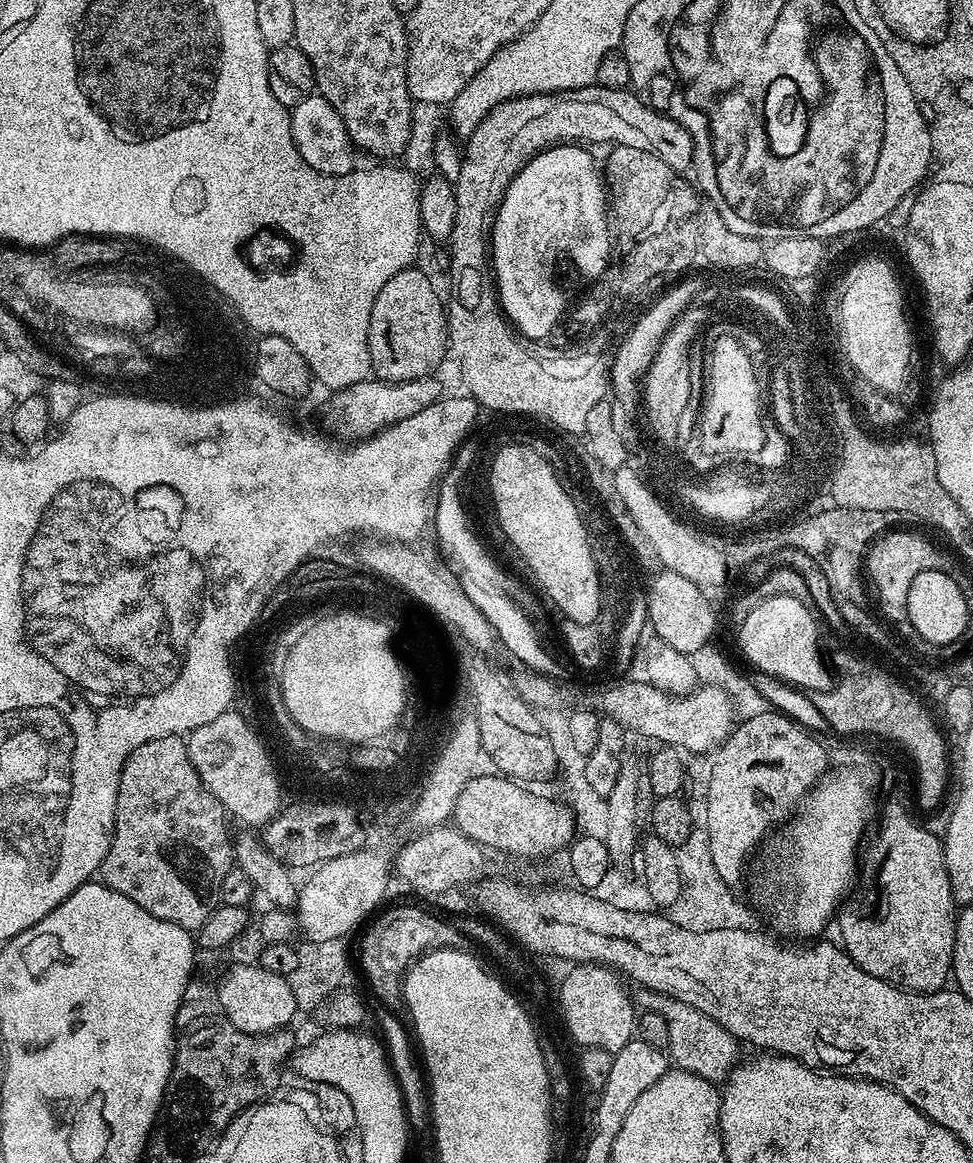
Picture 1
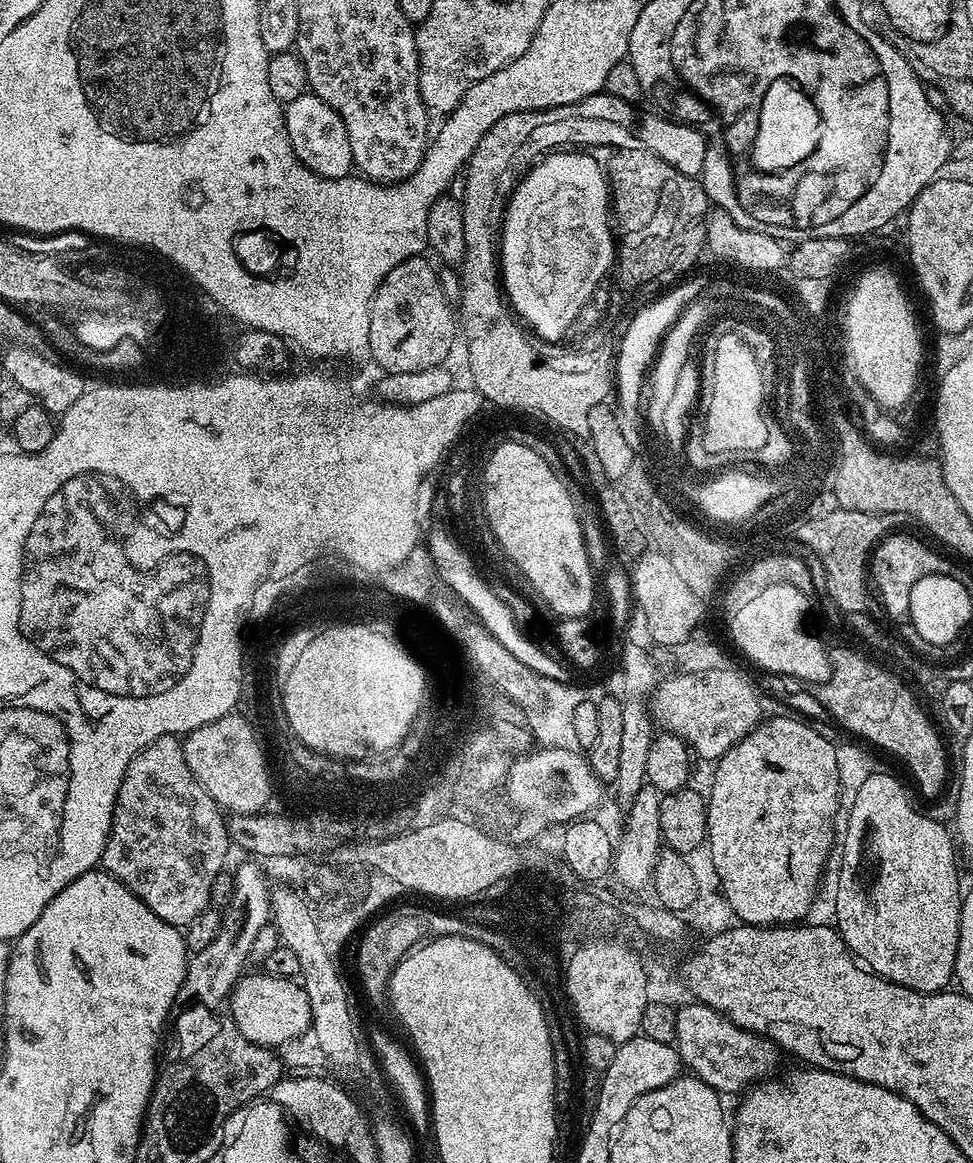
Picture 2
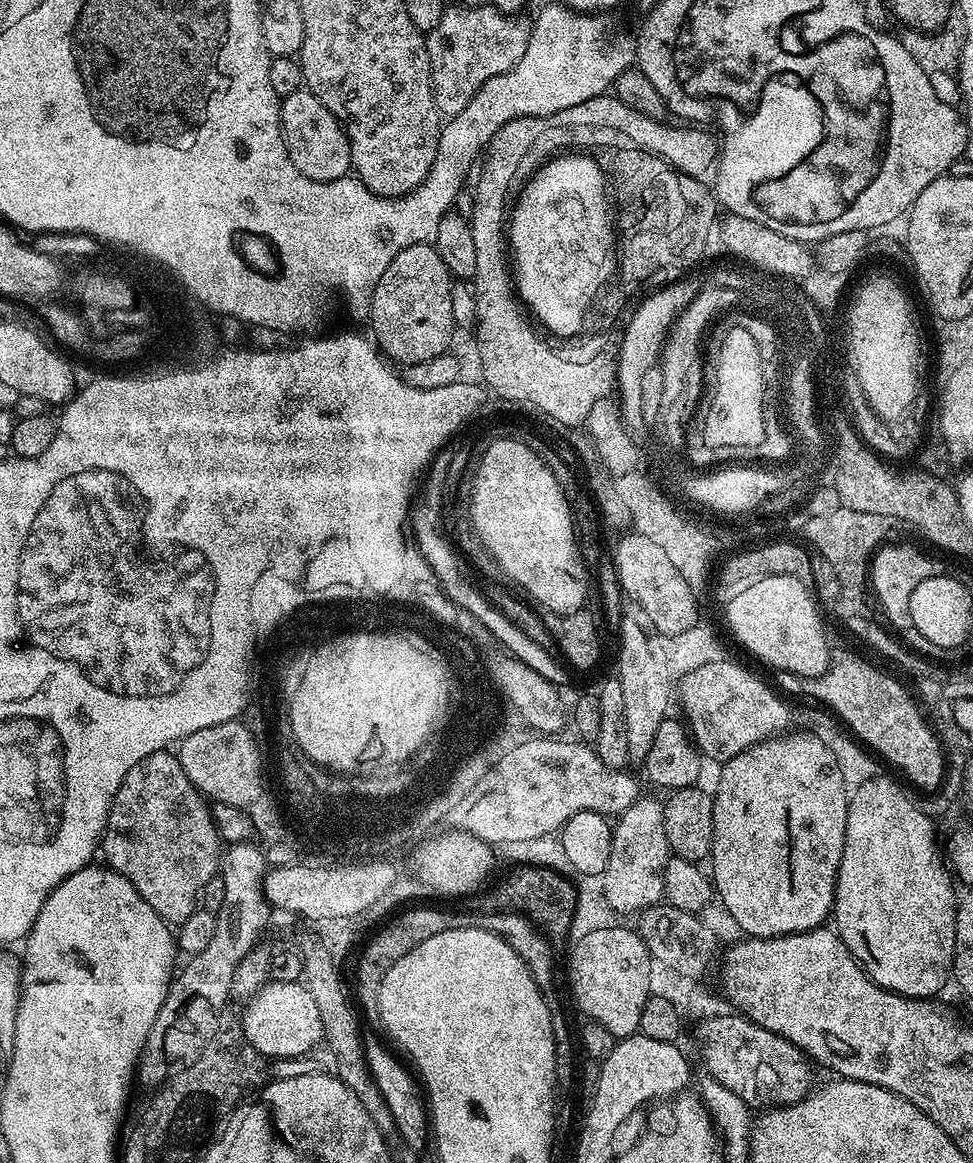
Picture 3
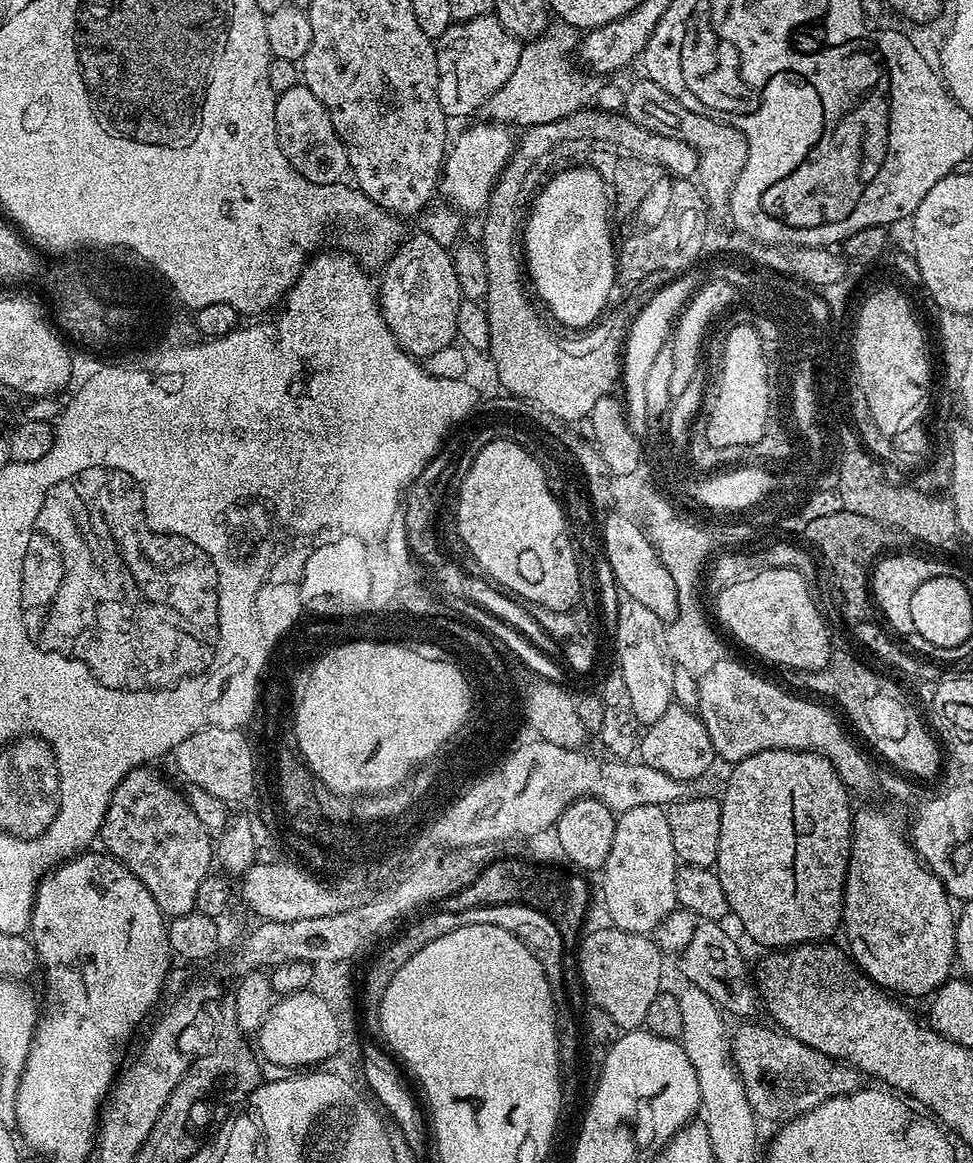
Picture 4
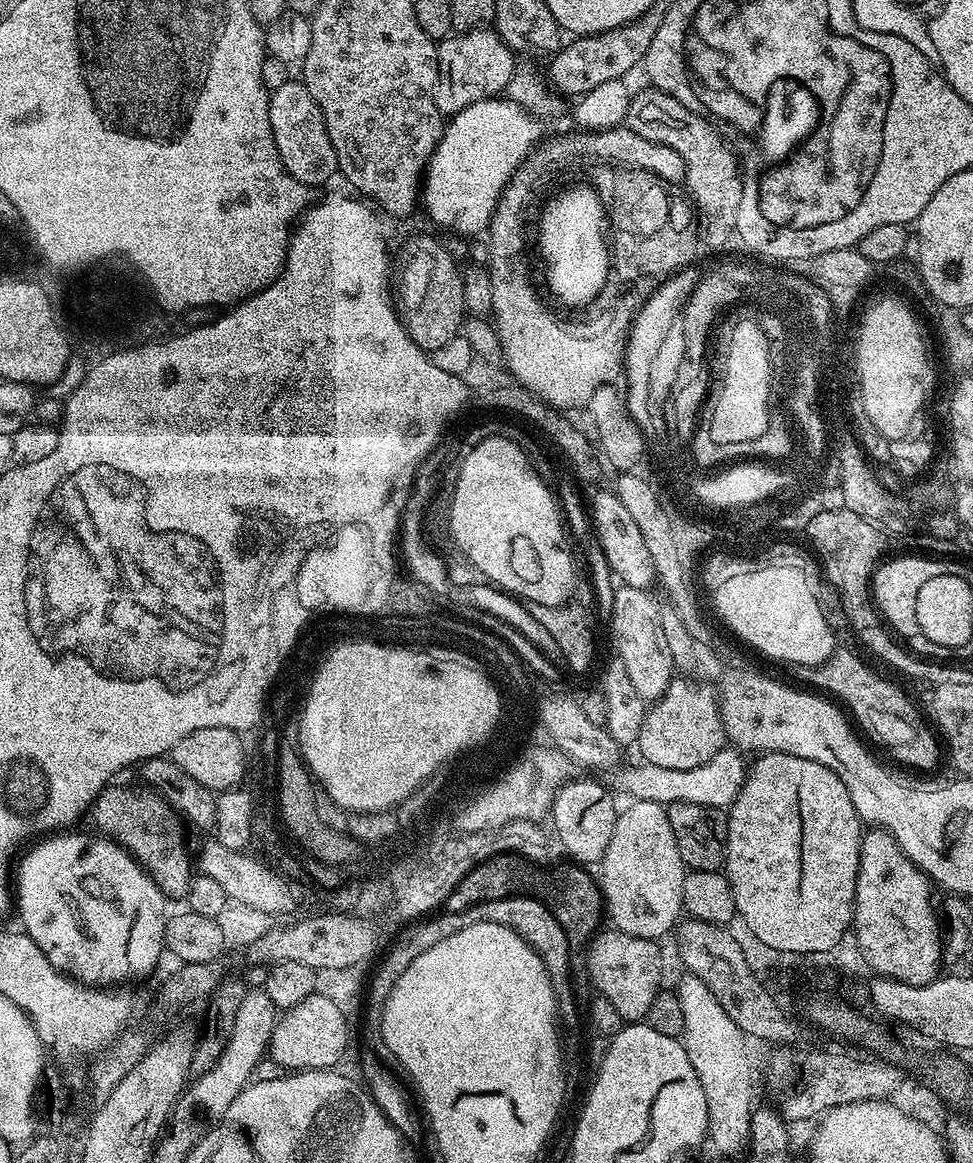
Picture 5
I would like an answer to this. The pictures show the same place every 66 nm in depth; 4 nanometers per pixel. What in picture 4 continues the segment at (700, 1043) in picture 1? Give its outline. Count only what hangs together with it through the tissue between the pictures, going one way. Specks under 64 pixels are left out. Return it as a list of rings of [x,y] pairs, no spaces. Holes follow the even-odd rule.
[[[741,1023],[741,1028],[731,1033],[732,1063],[742,1078],[750,1106],[763,1121],[790,1121],[832,1097],[844,1096],[861,1087],[862,1074],[851,1065],[806,1046],[788,1033],[754,1023]]]

